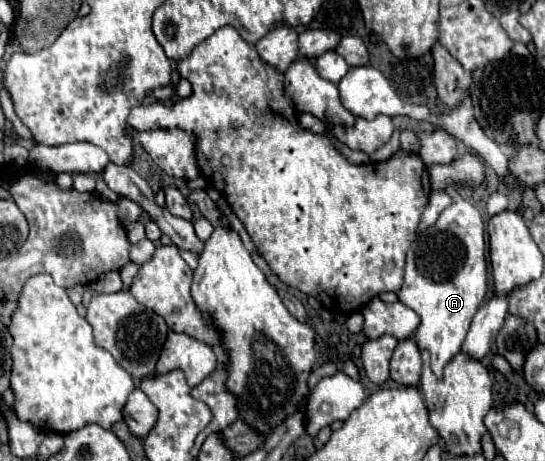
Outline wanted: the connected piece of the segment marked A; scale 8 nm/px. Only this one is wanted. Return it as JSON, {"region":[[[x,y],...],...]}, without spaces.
{"region":[[[454,186],[445,190],[451,197],[453,203],[439,215],[437,223],[425,229],[417,235],[417,239],[411,243],[407,251],[407,265],[405,265],[405,283],[401,291],[397,293],[399,301],[411,307],[415,313],[419,313],[421,323],[415,331],[415,341],[419,347],[427,349],[431,353],[431,369],[441,379],[443,367],[449,363],[453,355],[461,351],[461,345],[465,341],[467,329],[471,325],[473,315],[477,313],[479,305],[485,299],[487,293],[487,261],[485,261],[485,231],[483,231],[483,219],[477,207],[461,199],[461,195],[455,191]]]}

